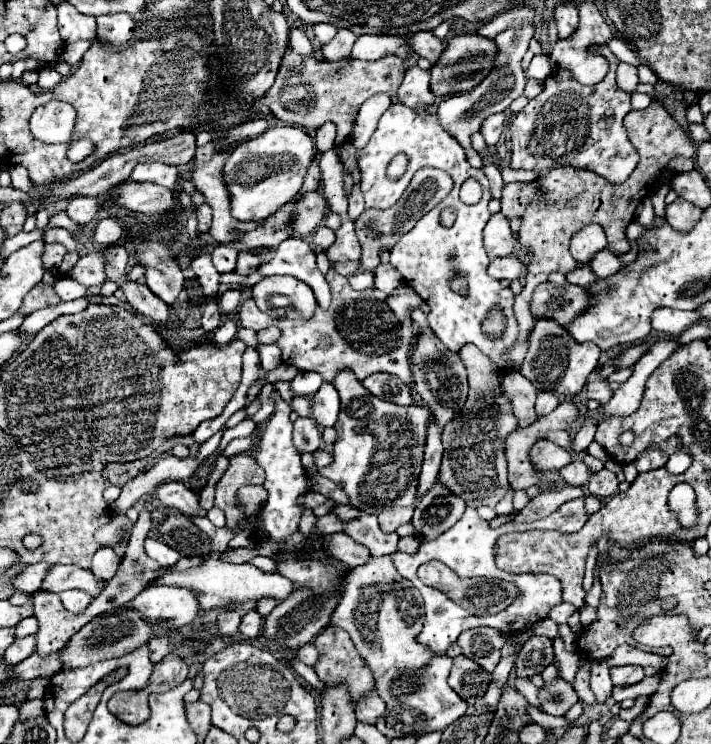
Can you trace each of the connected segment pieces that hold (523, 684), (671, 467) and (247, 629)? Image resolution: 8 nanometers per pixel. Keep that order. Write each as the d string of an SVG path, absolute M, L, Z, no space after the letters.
M515 678L515 688L527 698L527 702L529 702L531 706L535 706L535 708L541 710L541 706L539 706L539 698L537 698L539 688L535 688L535 686L531 684L529 678Z
M679 450L679 452L669 456L669 462L665 464L665 468L669 472L673 472L673 474L681 474L681 472L685 472L689 468L689 464L691 464L691 456L687 452Z
M249 610L243 618L241 618L241 634L247 638L247 640L253 640L259 636L259 630L261 630L261 624L263 624L263 618L257 614L257 610Z

